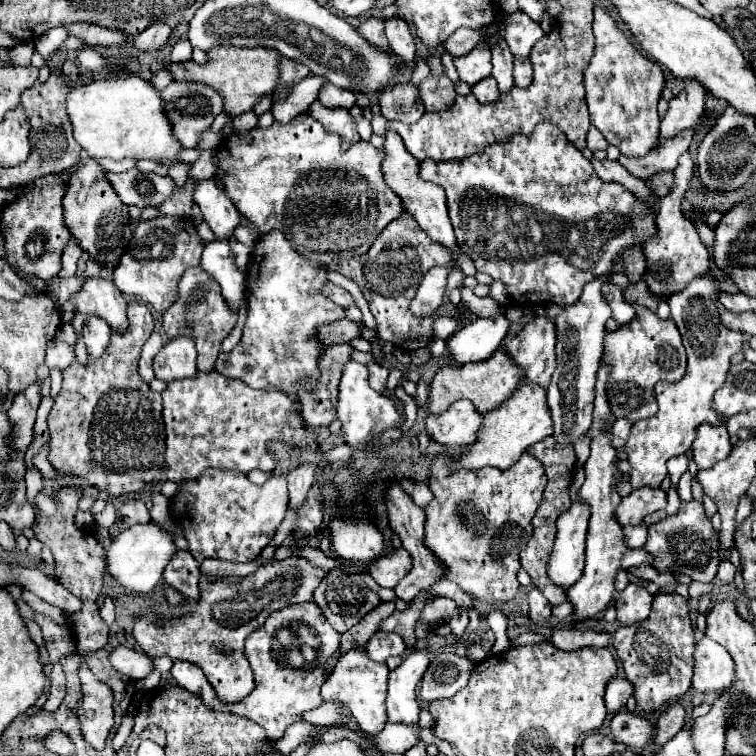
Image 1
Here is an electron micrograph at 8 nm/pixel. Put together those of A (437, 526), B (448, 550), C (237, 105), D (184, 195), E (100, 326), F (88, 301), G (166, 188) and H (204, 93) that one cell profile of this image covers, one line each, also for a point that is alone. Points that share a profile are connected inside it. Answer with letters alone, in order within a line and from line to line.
A B
C
D
E
F
G
H

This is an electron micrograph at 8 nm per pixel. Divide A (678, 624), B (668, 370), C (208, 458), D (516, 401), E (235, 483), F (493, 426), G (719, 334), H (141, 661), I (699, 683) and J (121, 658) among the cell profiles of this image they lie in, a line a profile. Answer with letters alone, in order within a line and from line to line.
A
B
C
D F
E
G
H J
I

